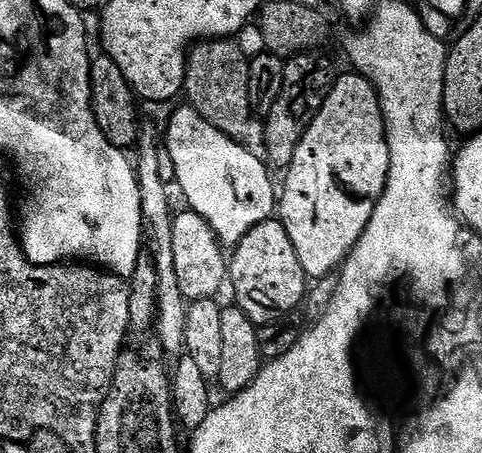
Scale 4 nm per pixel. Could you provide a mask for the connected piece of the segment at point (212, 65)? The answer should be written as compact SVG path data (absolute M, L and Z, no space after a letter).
M205 40L193 46L188 55L182 94L187 105L196 110L198 116L202 116L202 120L214 124L218 132L242 144L246 152L263 155L266 136L263 121L257 117L250 104L249 61L249 55L244 55L243 48L236 40Z

